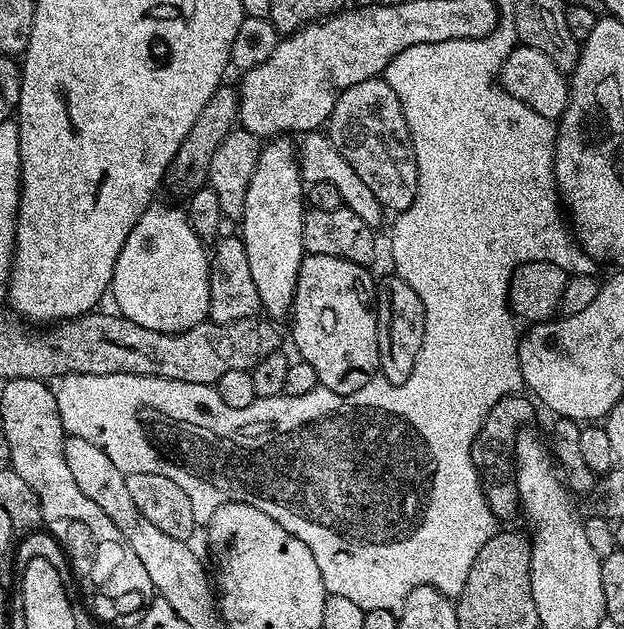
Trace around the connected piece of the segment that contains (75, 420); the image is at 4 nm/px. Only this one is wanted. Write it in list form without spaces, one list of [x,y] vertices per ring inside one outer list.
[[[505,16],[497,23],[497,27],[487,36],[475,40],[443,40],[439,44],[415,44],[415,48],[407,48],[387,64],[384,72],[386,84],[399,96],[399,104],[403,108],[403,116],[407,120],[407,128],[411,132],[411,140],[415,148],[417,161],[417,191],[415,200],[407,209],[400,211],[393,222],[393,231],[389,234],[389,254],[393,257],[392,269],[397,277],[415,288],[415,296],[423,300],[425,309],[425,331],[423,332],[423,348],[419,348],[419,356],[415,360],[415,368],[403,384],[391,384],[383,377],[372,378],[359,392],[336,394],[327,387],[318,384],[307,396],[291,396],[283,393],[277,398],[256,398],[247,408],[227,408],[223,398],[219,396],[216,385],[187,384],[183,380],[163,380],[155,376],[135,376],[134,374],[66,374],[56,387],[59,416],[63,420],[66,435],[91,440],[91,444],[103,448],[115,468],[127,474],[135,472],[156,472],[159,476],[167,476],[167,480],[175,480],[183,492],[187,492],[187,500],[191,500],[191,509],[195,511],[195,520],[199,524],[207,524],[211,516],[223,504],[246,502],[259,512],[271,516],[273,522],[278,522],[282,530],[291,532],[307,548],[311,548],[311,556],[315,556],[315,564],[319,564],[319,572],[325,581],[325,589],[335,596],[347,596],[347,600],[359,604],[366,610],[400,611],[407,596],[420,586],[433,586],[442,590],[448,598],[456,599],[463,592],[463,584],[467,584],[467,572],[471,572],[471,564],[475,564],[475,556],[479,556],[479,548],[491,540],[491,536],[499,529],[497,517],[491,512],[489,501],[485,498],[485,487],[473,463],[473,442],[489,410],[503,396],[518,393],[522,389],[521,365],[517,355],[519,341],[518,331],[513,331],[515,315],[509,309],[509,281],[513,271],[521,269],[528,262],[550,262],[556,266],[564,266],[570,275],[593,274],[595,260],[581,249],[572,229],[567,225],[562,203],[559,201],[557,181],[553,171],[553,141],[557,138],[557,128],[552,118],[539,116],[535,108],[523,104],[523,100],[515,100],[501,86],[499,75],[501,66],[511,56],[511,52],[519,45],[517,29],[513,26],[512,17]]]

